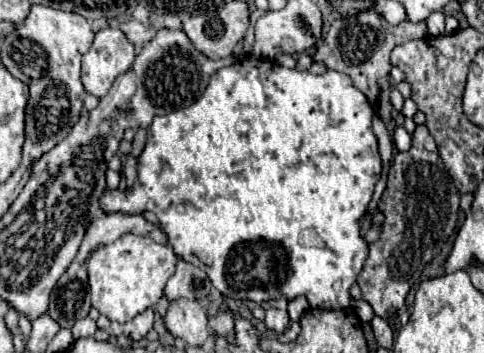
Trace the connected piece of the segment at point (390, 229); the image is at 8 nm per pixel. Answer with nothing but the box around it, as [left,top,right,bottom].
[357,126,459,320]

